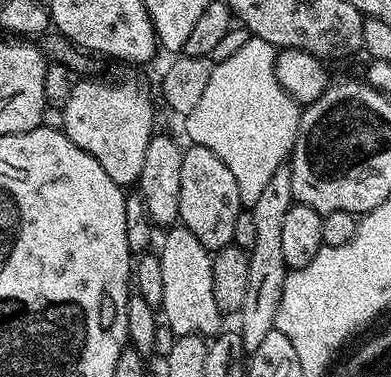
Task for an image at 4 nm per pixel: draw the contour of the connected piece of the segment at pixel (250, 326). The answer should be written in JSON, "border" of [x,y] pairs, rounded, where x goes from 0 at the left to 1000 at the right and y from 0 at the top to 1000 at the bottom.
{"border":[[[729,438],[691,459],[691,480],[670,499],[660,533],[650,533],[639,562],[652,589],[652,647],[634,666],[639,682],[639,727],[629,798],[609,830],[609,875],[624,920],[639,936],[660,926],[680,883],[691,883],[706,865],[706,836],[716,828],[721,767],[737,743],[742,711],[731,703],[731,682],[721,671],[721,597],[731,586],[731,565],[752,536],[752,480],[747,446]]]}

